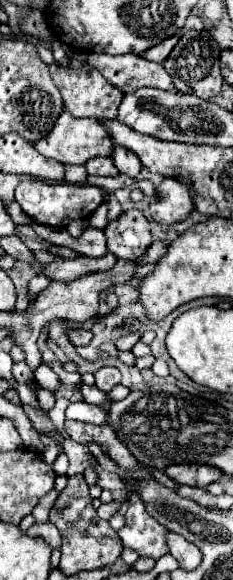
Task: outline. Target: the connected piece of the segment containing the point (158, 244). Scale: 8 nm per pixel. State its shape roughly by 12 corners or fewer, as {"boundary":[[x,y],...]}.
{"boundary":[[153,241],[135,265],[151,265],[167,253],[165,241]]}

